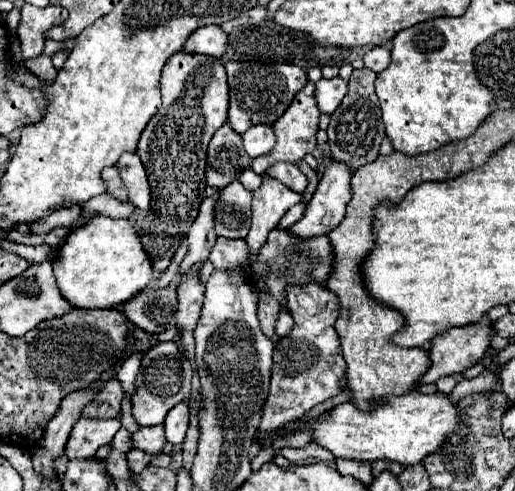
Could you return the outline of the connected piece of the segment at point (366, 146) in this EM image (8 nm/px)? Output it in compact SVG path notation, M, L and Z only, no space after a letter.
M369 68L353 70L353 74L349 78L349 92L343 98L341 106L331 114L331 124L327 128L331 160L343 162L345 166L349 166L351 172L359 170L365 162L377 160L379 146L385 138L381 108L379 108L379 100L375 96L375 88L373 88L375 78L377 78L377 74Z

